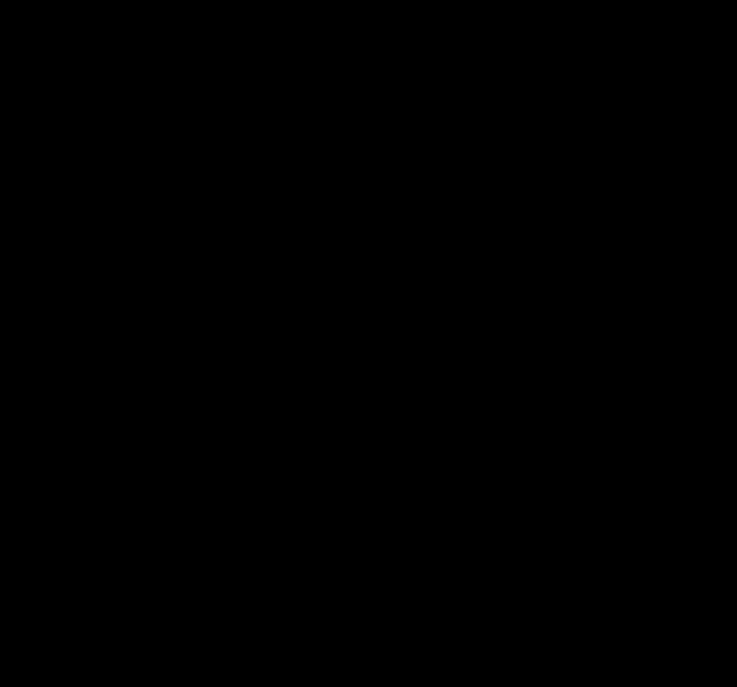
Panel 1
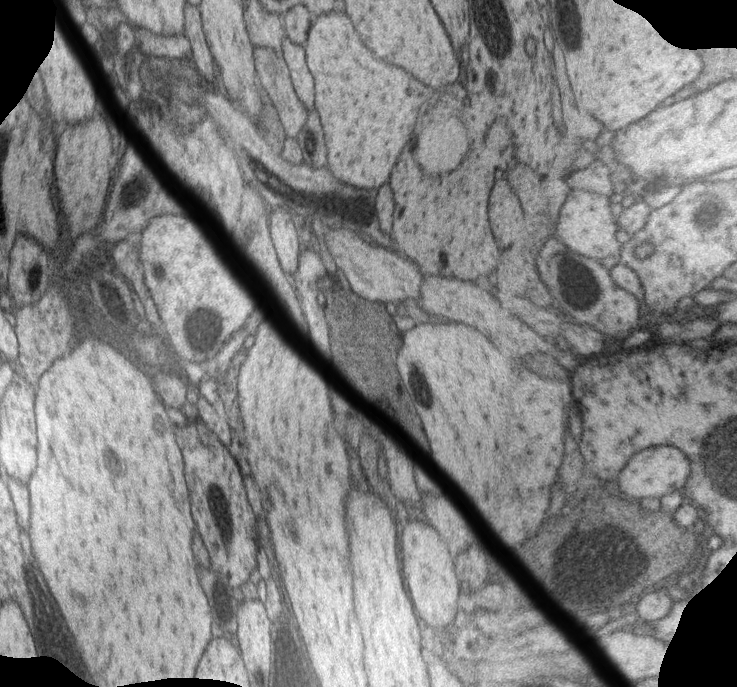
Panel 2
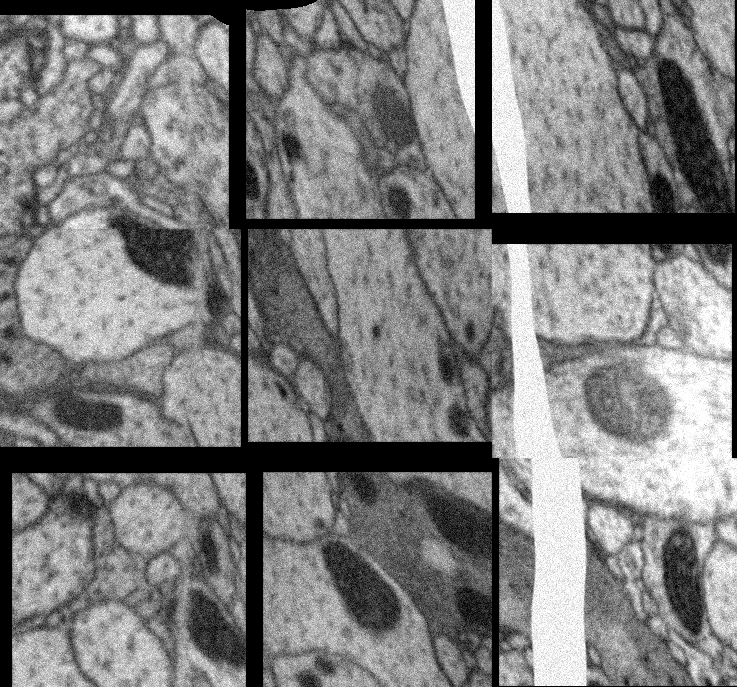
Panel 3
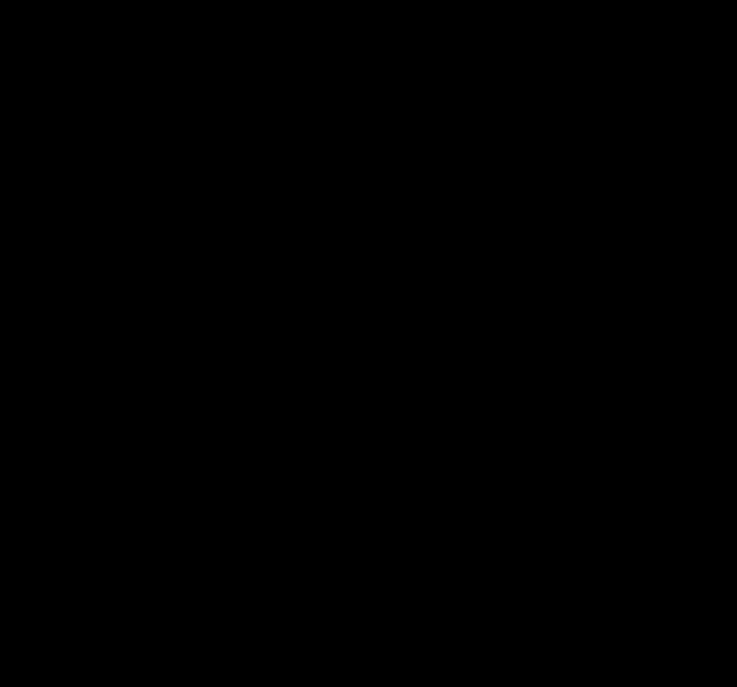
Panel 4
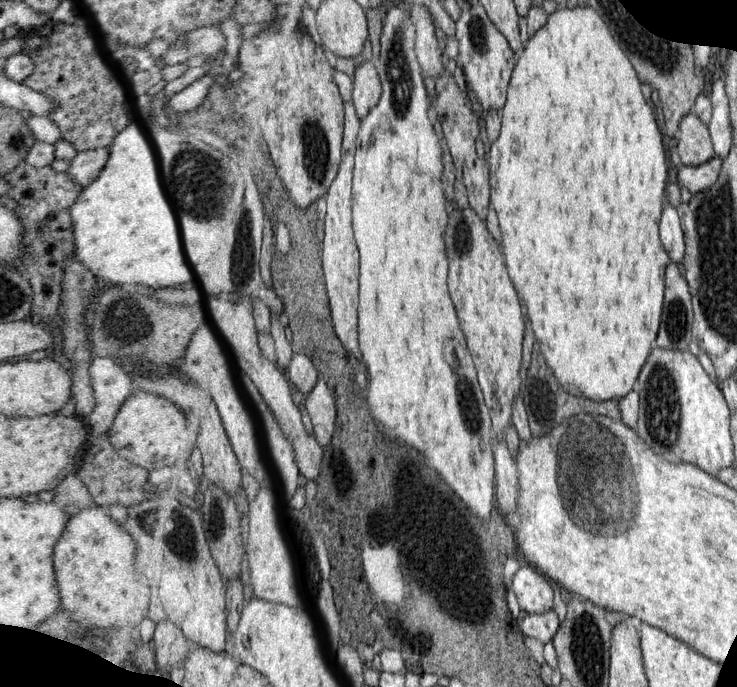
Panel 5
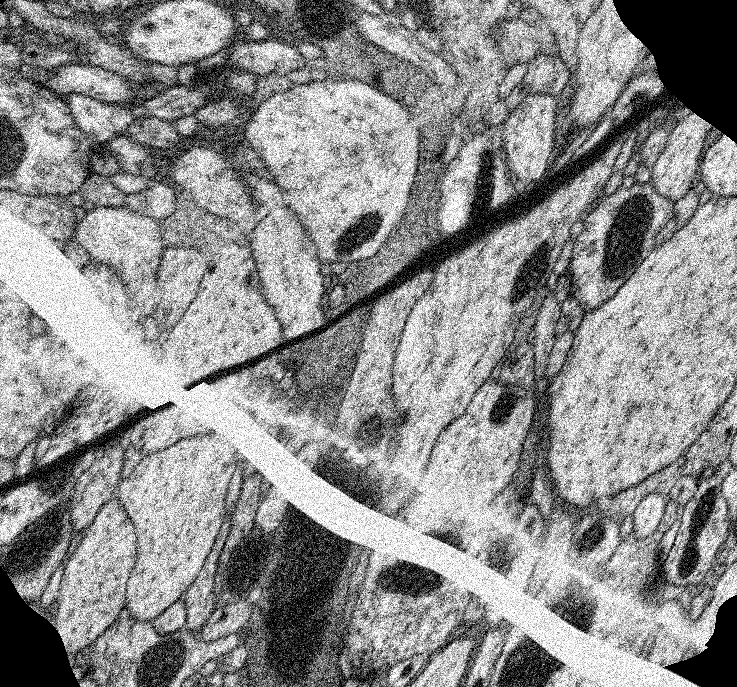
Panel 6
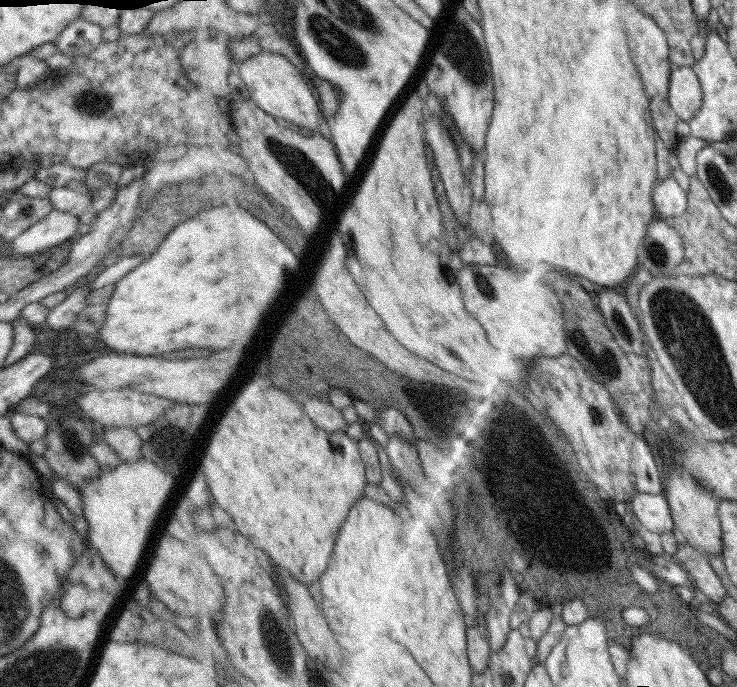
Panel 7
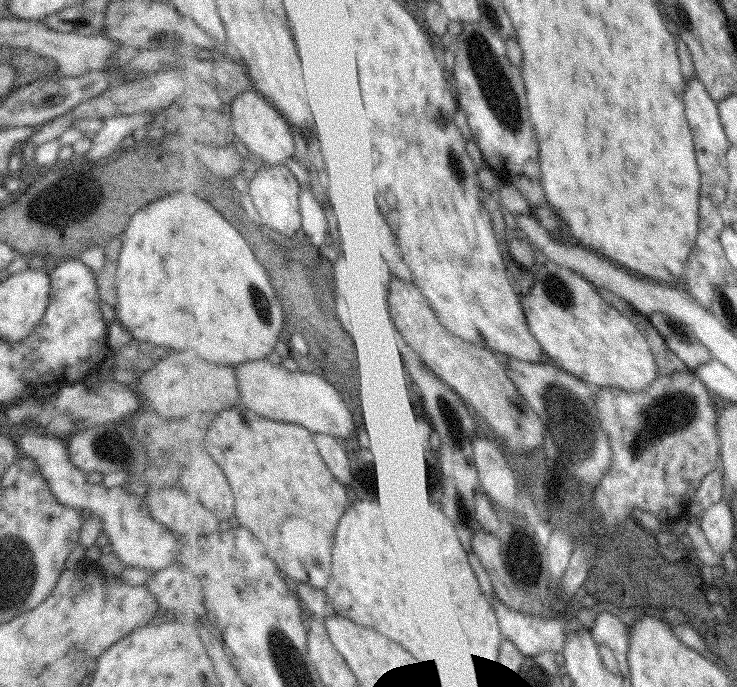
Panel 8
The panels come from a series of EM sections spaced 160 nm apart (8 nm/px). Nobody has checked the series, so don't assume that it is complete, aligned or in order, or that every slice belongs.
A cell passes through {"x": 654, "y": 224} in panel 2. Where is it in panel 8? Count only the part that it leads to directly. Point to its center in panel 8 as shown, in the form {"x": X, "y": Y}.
{"x": 1, "y": 556}

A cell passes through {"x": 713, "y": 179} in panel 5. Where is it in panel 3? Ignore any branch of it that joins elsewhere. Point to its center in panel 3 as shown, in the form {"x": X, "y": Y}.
{"x": 641, "y": 45}

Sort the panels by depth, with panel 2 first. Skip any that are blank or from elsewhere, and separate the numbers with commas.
2, 8, 6, 7, 5, 3

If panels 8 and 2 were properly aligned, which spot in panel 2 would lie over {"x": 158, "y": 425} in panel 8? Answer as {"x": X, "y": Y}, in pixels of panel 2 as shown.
{"x": 547, "y": 297}

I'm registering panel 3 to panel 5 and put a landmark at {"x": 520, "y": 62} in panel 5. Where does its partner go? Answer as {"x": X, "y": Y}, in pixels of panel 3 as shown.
{"x": 422, "y": 18}

